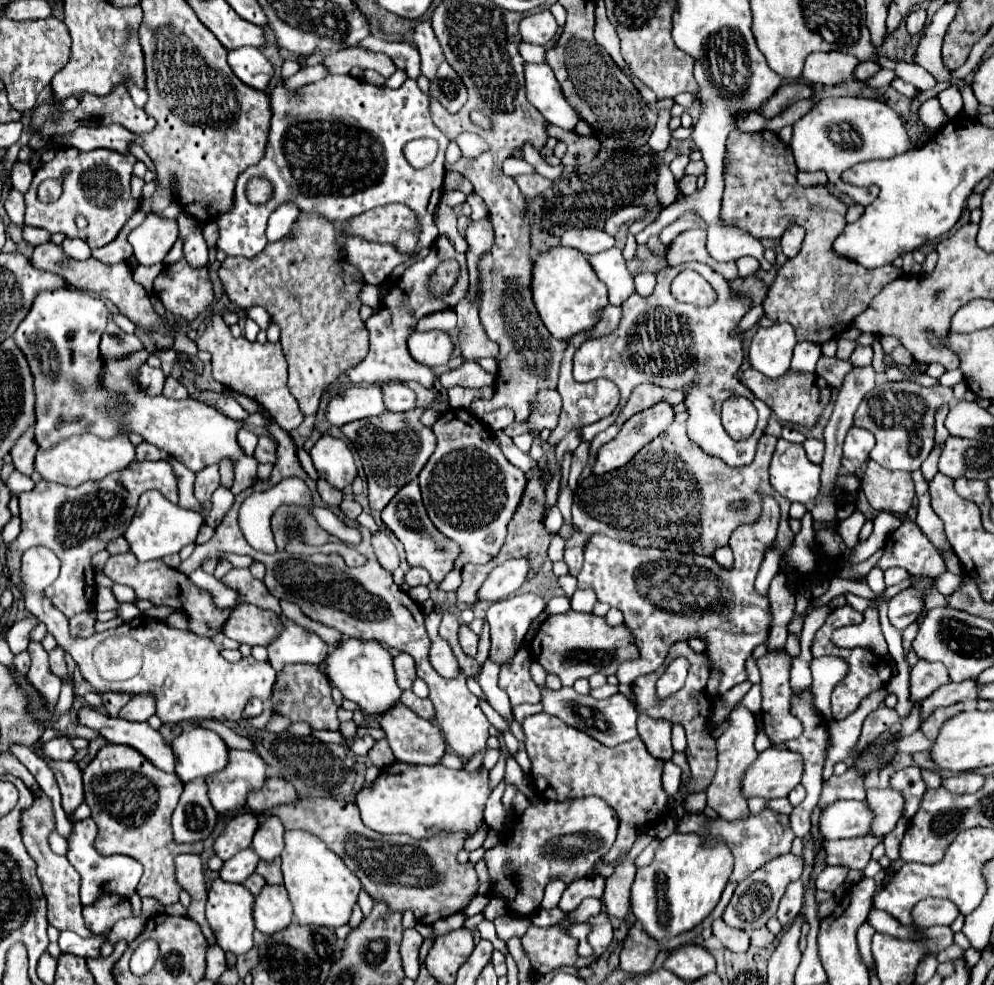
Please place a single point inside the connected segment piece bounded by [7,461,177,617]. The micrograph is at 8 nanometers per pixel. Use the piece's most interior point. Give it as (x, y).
(75, 522)

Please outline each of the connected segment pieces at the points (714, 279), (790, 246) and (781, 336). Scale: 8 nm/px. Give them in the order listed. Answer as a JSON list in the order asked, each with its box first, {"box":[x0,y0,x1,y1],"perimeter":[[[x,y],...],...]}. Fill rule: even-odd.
[{"box":[555,263,771,467],"perimeter":[[[681,263],[677,267],[665,267],[657,273],[657,287],[651,297],[643,299],[641,295],[633,293],[623,303],[623,317],[619,329],[601,339],[589,339],[581,345],[581,349],[575,353],[573,359],[573,377],[577,381],[593,381],[599,377],[611,379],[621,389],[621,401],[617,409],[597,423],[591,423],[583,429],[577,429],[575,433],[569,433],[557,447],[555,457],[557,461],[563,461],[565,453],[571,453],[577,449],[581,441],[591,441],[599,431],[613,425],[619,411],[629,399],[629,393],[639,383],[655,383],[667,389],[675,387],[689,387],[687,389],[687,411],[689,411],[689,423],[687,423],[687,435],[691,441],[695,441],[707,455],[719,457],[731,467],[743,467],[749,465],[755,457],[755,447],[761,435],[765,433],[767,419],[771,415],[771,409],[759,401],[737,377],[737,371],[743,361],[743,349],[741,349],[741,337],[731,337],[729,333],[737,327],[741,317],[749,311],[749,301],[735,297],[729,289],[729,283],[715,273],[705,263]],[[693,269],[701,273],[711,287],[717,293],[717,301],[707,307],[697,307],[689,303],[681,303],[671,295],[671,281],[683,271]],[[733,395],[747,397],[753,401],[753,405],[759,411],[759,423],[755,433],[745,441],[731,439],[723,425],[721,425],[721,403]]]},{"box":[781,227,803,259],"perimeter":[[[789,227],[787,231],[785,231],[785,235],[781,237],[781,247],[783,247],[783,253],[789,257],[789,259],[793,259],[797,253],[799,253],[799,249],[801,249],[801,241],[803,239],[803,229],[801,227]]]},{"box":[749,323,795,377],"perimeter":[[[789,323],[761,327],[751,341],[749,363],[765,377],[781,377],[791,365],[795,343],[795,331]]]}]

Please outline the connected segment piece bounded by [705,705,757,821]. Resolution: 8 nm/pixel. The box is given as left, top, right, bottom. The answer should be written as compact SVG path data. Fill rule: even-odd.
M737 705L727 717L727 729L717 739L719 765L717 765L717 773L715 773L713 783L707 787L705 793L707 793L707 805L711 809L715 809L717 815L725 821L737 821L737 819L749 817L749 807L745 805L743 795L739 795L739 781L741 781L745 769L753 763L753 757L757 757L757 751L753 747L755 733L757 733L757 725L755 725L753 713L747 707Z

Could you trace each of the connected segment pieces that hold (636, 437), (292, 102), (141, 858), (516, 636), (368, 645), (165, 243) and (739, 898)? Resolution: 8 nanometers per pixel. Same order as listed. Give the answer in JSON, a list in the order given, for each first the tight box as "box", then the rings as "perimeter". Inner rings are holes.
[{"box":[593,399,673,475],"perimeter":[[[663,399],[653,407],[627,419],[619,435],[599,449],[593,473],[601,475],[605,471],[613,471],[627,465],[635,457],[635,453],[643,449],[645,443],[659,437],[661,431],[665,431],[673,423],[673,417],[673,407]]]},{"box":[217,75,449,257],"perimeter":[[[329,75],[317,83],[303,85],[297,91],[285,91],[283,85],[277,83],[271,89],[271,109],[273,109],[273,119],[271,119],[267,153],[259,165],[249,167],[245,173],[241,173],[235,189],[235,207],[229,213],[221,213],[221,217],[217,219],[219,225],[217,247],[221,251],[225,251],[227,255],[241,255],[241,257],[259,255],[267,245],[265,229],[271,211],[279,203],[291,201],[291,197],[299,205],[299,209],[309,213],[321,213],[335,225],[345,225],[349,217],[361,215],[363,211],[379,205],[403,203],[409,209],[413,209],[413,213],[417,213],[417,219],[421,221],[421,235],[417,241],[417,249],[429,247],[437,239],[439,233],[433,215],[443,193],[443,175],[445,175],[443,159],[449,139],[431,121],[429,97],[417,87],[413,79],[407,79],[399,89],[377,87],[353,75]],[[419,137],[437,139],[439,155],[429,167],[413,169],[403,155],[403,147],[411,139],[419,139]],[[253,177],[265,177],[273,187],[271,199],[263,205],[253,205],[247,199],[245,187]]]},{"box":[83,745,201,905],"perimeter":[[[105,745],[99,749],[97,757],[83,769],[83,785],[85,785],[85,803],[91,807],[91,819],[97,825],[97,837],[93,847],[101,855],[129,855],[143,865],[143,875],[137,886],[139,897],[155,897],[163,905],[171,905],[179,901],[181,885],[175,879],[175,857],[181,853],[201,855],[201,843],[175,843],[171,831],[171,813],[177,807],[177,801],[183,793],[183,783],[175,773],[163,773],[155,769],[141,753],[137,753],[129,745]]]},{"box":[487,593,545,665],"perimeter":[[[521,593],[491,603],[487,621],[491,625],[491,657],[503,665],[521,645],[531,621],[545,609],[545,601],[533,593]]]},{"box":[325,639,403,717],"perimeter":[[[347,639],[341,643],[341,649],[335,649],[331,655],[327,655],[325,663],[327,663],[325,673],[329,681],[333,681],[339,687],[345,699],[357,703],[367,715],[379,717],[381,713],[387,713],[395,703],[399,703],[403,691],[397,685],[393,657],[377,641]]]},{"box":[129,213,179,267],"perimeter":[[[151,213],[135,231],[131,231],[129,243],[135,249],[137,263],[151,267],[163,262],[177,237],[179,229],[175,221],[165,221],[157,213]]]},{"box":[723,853,805,931],"perimeter":[[[787,853],[787,855],[781,855],[781,857],[775,857],[773,861],[767,861],[767,865],[763,865],[757,871],[753,871],[745,881],[741,881],[737,885],[737,889],[735,889],[729,905],[725,907],[723,921],[727,925],[733,925],[733,927],[743,929],[743,931],[753,931],[753,929],[763,927],[769,921],[769,917],[775,915],[779,899],[783,897],[787,885],[791,881],[795,881],[795,879],[801,877],[803,863],[805,863],[803,855]]]}]

